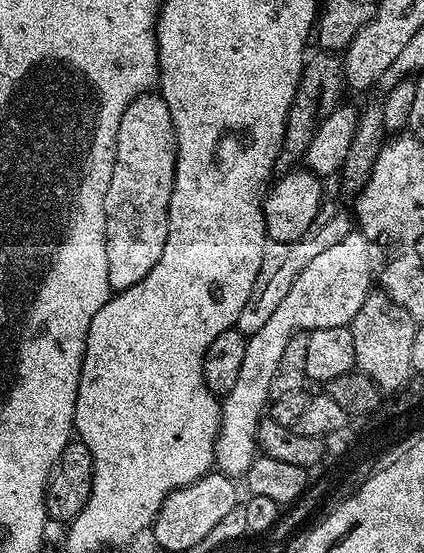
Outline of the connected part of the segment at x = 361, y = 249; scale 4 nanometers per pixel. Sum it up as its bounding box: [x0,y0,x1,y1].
[215,231,374,479]

